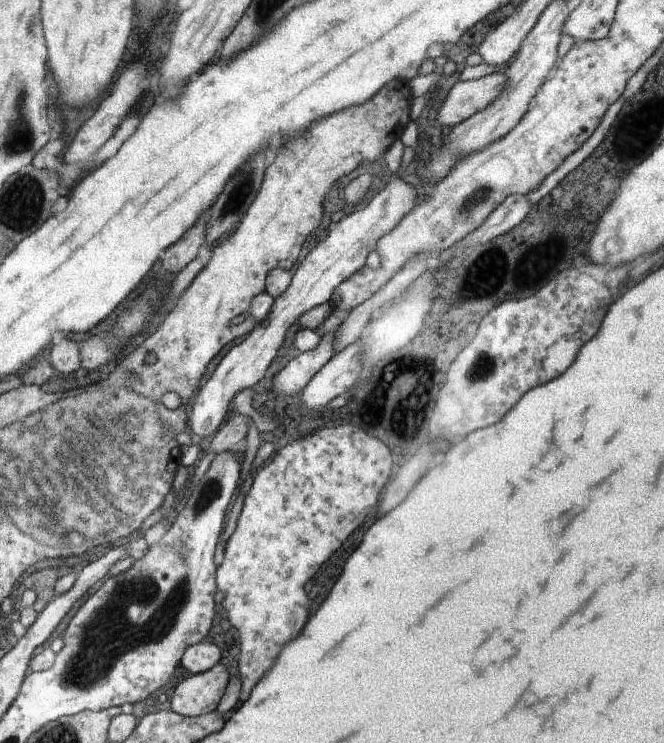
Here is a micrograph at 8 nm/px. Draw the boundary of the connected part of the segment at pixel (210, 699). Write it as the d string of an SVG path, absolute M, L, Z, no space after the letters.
M215 664L210 670L182 680L168 706L175 714L196 717L216 711L230 680L226 666Z

